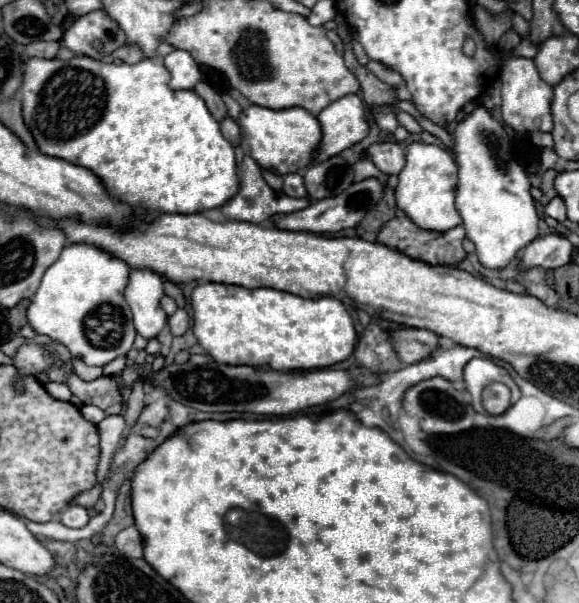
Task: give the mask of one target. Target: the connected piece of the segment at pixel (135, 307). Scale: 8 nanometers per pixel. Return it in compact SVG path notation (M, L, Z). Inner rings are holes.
M134 268L130 270L130 282L124 296L132 308L138 334L144 338L156 338L168 320L160 306L164 296L164 278L148 268Z

